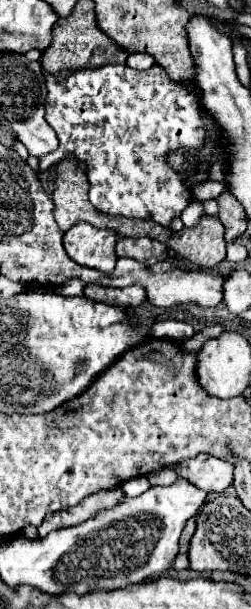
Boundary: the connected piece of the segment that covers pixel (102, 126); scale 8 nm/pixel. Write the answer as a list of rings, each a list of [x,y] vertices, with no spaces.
[[[121,63],[121,65],[103,65],[103,67],[97,67],[97,69],[79,69],[79,71],[71,71],[71,69],[63,69],[59,73],[47,73],[45,71],[45,85],[47,85],[47,99],[45,99],[45,121],[55,129],[57,133],[57,139],[59,139],[59,147],[49,153],[47,157],[41,157],[39,159],[39,173],[47,171],[51,165],[59,163],[63,157],[77,157],[79,161],[85,163],[87,167],[87,179],[89,179],[89,201],[93,203],[93,207],[97,207],[101,213],[111,213],[111,215],[123,215],[123,217],[129,217],[129,219],[149,219],[149,221],[155,221],[163,227],[167,227],[175,217],[179,217],[183,213],[183,209],[189,205],[189,199],[193,197],[191,193],[191,187],[187,183],[187,177],[177,173],[169,163],[167,163],[167,155],[171,151],[175,151],[177,147],[179,149],[185,149],[185,151],[191,151],[191,153],[197,153],[201,151],[201,147],[205,145],[209,133],[207,133],[207,127],[203,125],[203,117],[201,117],[201,91],[197,87],[193,87],[191,83],[175,83],[173,79],[169,79],[169,75],[163,71],[161,65],[153,65],[151,69],[147,71],[137,71],[137,69],[131,69],[127,63]]]

